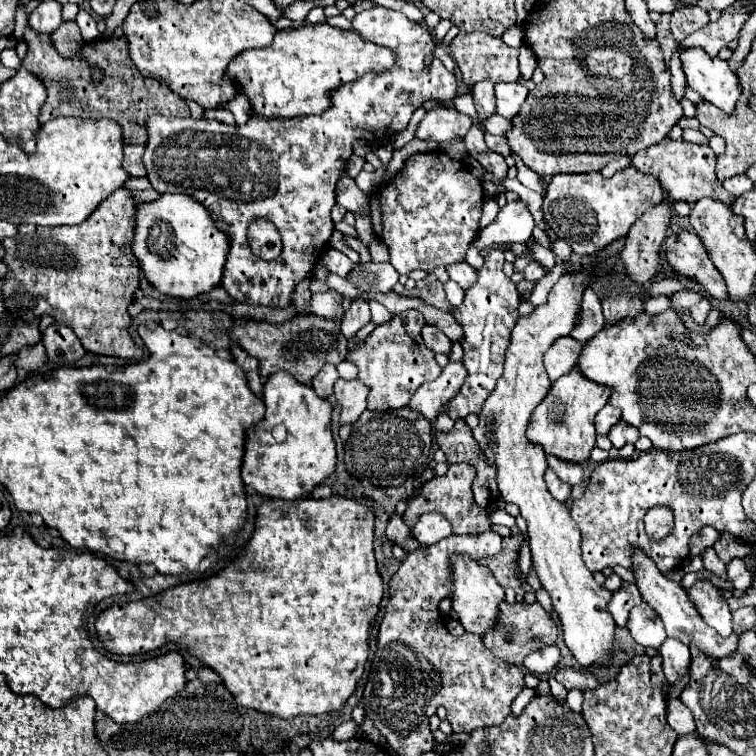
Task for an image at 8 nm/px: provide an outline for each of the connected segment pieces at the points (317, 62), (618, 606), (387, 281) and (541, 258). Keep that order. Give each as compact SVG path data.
M305 23L301 27L277 31L269 47L239 53L229 63L225 77L249 97L255 115L263 119L291 119L323 113L331 105L331 89L355 81L367 71L385 71L389 65L393 65L389 49L361 41L353 31L343 31L327 23Z
M623 583L623 587L613 593L613 599L609 603L609 613L613 615L617 627L625 627L629 611L639 603L641 603L641 593L637 591L635 585Z
M369 263L355 265L355 269L345 277L349 283L363 287L363 291L381 291L387 293L399 281L399 273L391 263Z
M533 243L533 245L531 245L531 251L533 251L533 255L535 255L535 259L537 259L539 263L543 263L543 265L547 265L547 267L553 265L553 253L551 253L549 249Z

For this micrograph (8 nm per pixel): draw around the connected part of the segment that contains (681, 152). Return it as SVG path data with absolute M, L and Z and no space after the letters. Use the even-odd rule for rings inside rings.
M665 137L661 143L653 145L651 149L637 151L631 157L631 167L635 167L641 173L653 175L659 179L661 187L665 189L669 201L699 201L703 197L711 197L717 201L725 201L725 205L731 205L735 199L725 193L723 185L715 177L715 153L711 151L709 145L695 145L687 143L683 139L671 139Z

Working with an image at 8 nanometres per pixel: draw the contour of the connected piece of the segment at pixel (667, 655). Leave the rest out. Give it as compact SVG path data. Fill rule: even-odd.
M665 639L663 645L659 647L659 655L663 657L663 671L665 671L665 677L669 677L669 683L677 681L689 671L691 653L689 653L689 647L683 645L681 641Z

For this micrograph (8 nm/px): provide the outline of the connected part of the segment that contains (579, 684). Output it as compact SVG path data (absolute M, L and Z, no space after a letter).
M563 667L563 669L559 669L559 671L555 673L555 679L557 679L567 691L571 691L571 689L581 689L581 691L585 691L585 689L597 687L597 681L595 681L595 677L593 677L591 673L579 671L579 669L573 669L573 667Z

